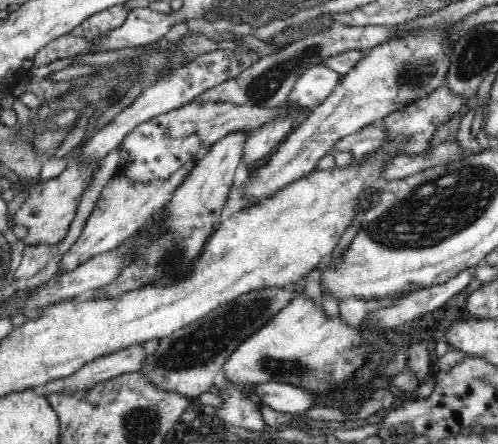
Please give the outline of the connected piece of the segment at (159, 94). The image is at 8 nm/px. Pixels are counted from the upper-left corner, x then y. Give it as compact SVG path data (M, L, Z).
M230 45L229 50L214 50L200 54L187 65L177 69L167 77L161 77L152 86L144 89L144 92L136 100L126 107L115 119L97 134L93 134L81 149L79 156L75 159L81 160L81 164L89 164L105 158L108 153L122 145L125 137L134 131L135 127L142 125L173 109L179 109L182 105L190 103L201 92L207 88L211 89L229 78L237 77L244 69L251 67L259 58L257 52L247 49L245 53L236 53L234 46Z

